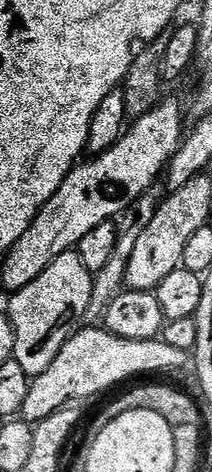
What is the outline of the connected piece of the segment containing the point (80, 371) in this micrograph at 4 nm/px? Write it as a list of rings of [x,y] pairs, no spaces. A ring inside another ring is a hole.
[[[103,328],[77,329],[66,340],[62,352],[54,356],[54,364],[46,368],[36,378],[31,379],[29,392],[19,413],[23,421],[35,424],[46,420],[46,416],[59,414],[61,410],[76,404],[79,398],[92,398],[127,378],[144,376],[164,376],[167,370],[180,370],[189,365],[189,351],[170,348],[163,340],[122,340]],[[160,373],[160,374],[156,374]]]

